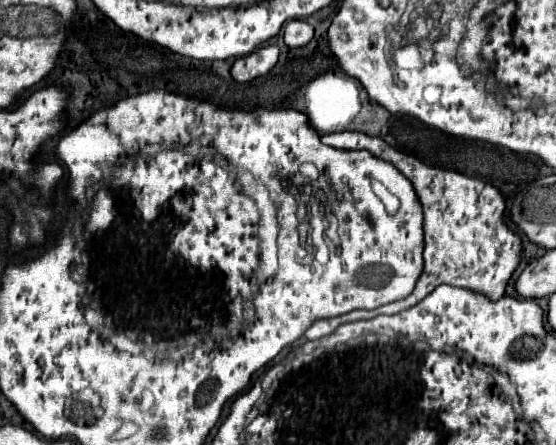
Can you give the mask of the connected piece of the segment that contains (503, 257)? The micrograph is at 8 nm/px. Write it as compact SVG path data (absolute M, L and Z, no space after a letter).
M350 130L332 132L332 134L324 134L322 142L342 150L368 150L376 158L392 162L412 182L418 194L418 200L424 208L424 244L426 246L424 246L424 272L418 278L418 284L408 298L374 308L374 310L354 310L338 318L318 320L306 330L304 336L308 340L324 338L332 334L340 324L346 324L346 322L368 320L380 314L398 314L402 310L408 310L416 306L424 296L428 296L440 284L450 284L450 286L460 286L472 292L480 292L482 296L490 300L498 300L504 296L504 288L520 262L520 236L504 224L502 212L506 204L502 194L494 186L478 178L468 178L454 170L440 170L440 168L426 166L418 158L394 150L382 138L372 138L362 132L350 132Z

